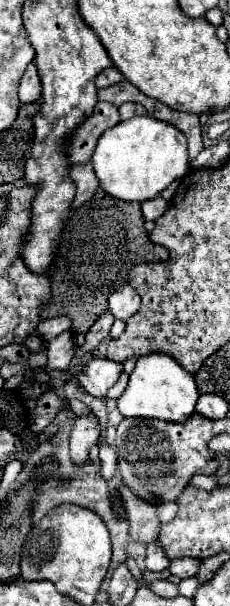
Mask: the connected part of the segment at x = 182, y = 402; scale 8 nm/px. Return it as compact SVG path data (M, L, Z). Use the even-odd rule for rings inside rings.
M152 353L138 359L136 369L130 373L126 391L118 399L118 411L124 417L152 417L172 423L184 423L194 413L196 401L198 389L194 377L188 371L184 371L172 357Z

